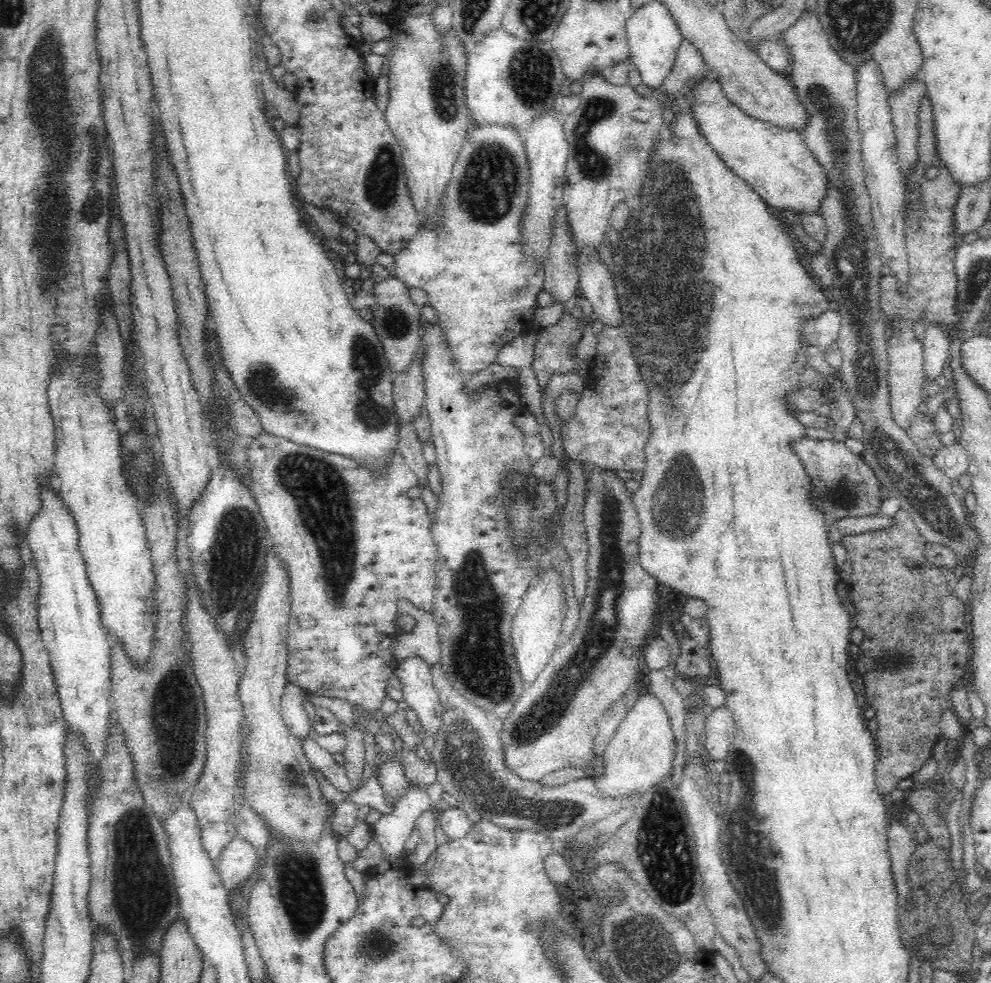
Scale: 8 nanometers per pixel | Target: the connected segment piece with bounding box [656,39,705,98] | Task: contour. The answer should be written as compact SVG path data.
M683 40L680 49L676 55L674 66L668 73L668 76L663 80L663 83L656 89L658 94L667 96L674 96L686 80L690 80L692 76L696 76L704 68L705 62L698 50L688 43L688 40Z

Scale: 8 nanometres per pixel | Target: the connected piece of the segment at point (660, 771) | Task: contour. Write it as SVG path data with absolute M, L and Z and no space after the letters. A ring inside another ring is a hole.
M652 693L640 695L621 720L604 754L601 776L592 778L595 787L605 796L642 794L648 787L672 775L672 760L676 750L675 736L669 717L658 698Z

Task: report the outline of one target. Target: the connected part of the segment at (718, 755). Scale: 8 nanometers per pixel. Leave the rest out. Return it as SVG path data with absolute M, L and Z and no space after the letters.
M722 705L713 709L704 720L705 750L711 760L725 760L736 735L732 711Z

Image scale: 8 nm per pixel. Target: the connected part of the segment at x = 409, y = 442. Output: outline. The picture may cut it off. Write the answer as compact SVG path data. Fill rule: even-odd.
M411 422L406 424L397 440L397 451L402 453L406 465L416 474L417 483L426 485L428 481L428 464L423 454L423 445L418 440Z

